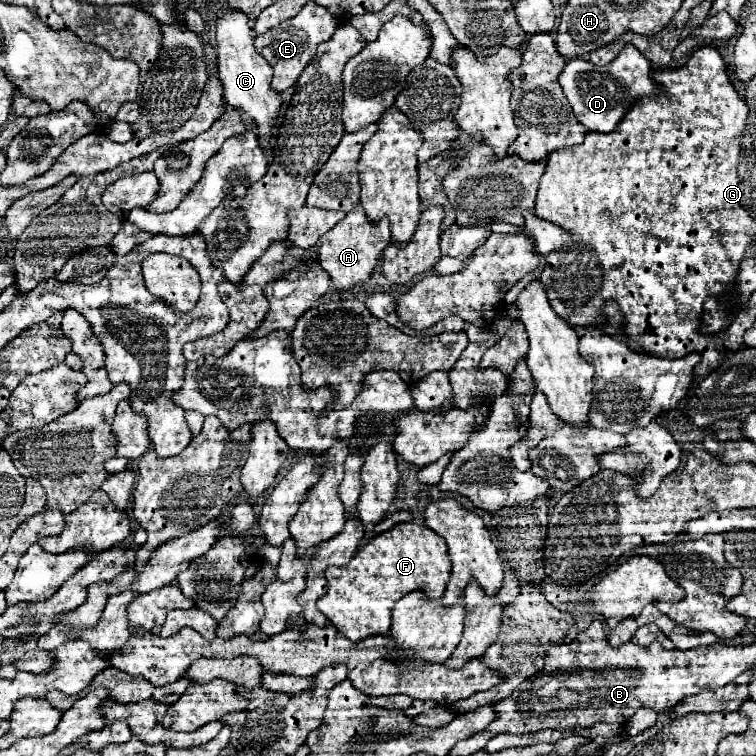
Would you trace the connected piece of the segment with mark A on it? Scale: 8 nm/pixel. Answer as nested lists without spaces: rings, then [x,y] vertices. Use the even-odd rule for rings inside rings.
[[[357,206],[351,212],[347,212],[347,216],[335,228],[331,228],[327,234],[323,234],[319,238],[319,244],[317,244],[319,266],[329,274],[333,288],[337,292],[345,292],[353,286],[367,284],[377,266],[377,260],[381,258],[381,252],[389,244],[389,240],[391,240],[391,232],[389,232],[387,220],[371,224],[371,222],[367,222],[363,208]]]

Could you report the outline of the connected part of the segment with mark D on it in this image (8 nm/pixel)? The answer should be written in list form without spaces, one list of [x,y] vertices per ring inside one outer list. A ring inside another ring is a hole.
[[[631,44],[623,46],[619,56],[605,66],[595,66],[589,60],[573,58],[559,74],[559,84],[573,108],[575,118],[593,132],[611,132],[627,114],[639,96],[657,96],[661,88],[651,80],[651,62]]]

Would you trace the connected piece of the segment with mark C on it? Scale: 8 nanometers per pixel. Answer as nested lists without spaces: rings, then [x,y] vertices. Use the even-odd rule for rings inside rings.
[[[223,2],[215,4],[215,14],[219,16],[217,20],[217,44],[219,44],[219,80],[223,84],[223,94],[225,94],[225,102],[237,110],[243,110],[247,116],[251,116],[257,124],[257,138],[259,138],[259,146],[263,150],[269,148],[269,138],[271,138],[271,130],[277,124],[279,118],[279,110],[281,110],[281,94],[275,92],[269,84],[273,78],[273,70],[269,68],[267,60],[263,60],[263,56],[255,50],[253,46],[253,36],[251,36],[251,28],[247,24],[247,16],[243,12],[237,10],[229,10]]]

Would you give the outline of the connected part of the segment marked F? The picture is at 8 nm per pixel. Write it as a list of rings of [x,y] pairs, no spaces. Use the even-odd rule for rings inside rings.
[[[419,522],[397,524],[361,546],[347,568],[327,568],[325,578],[329,582],[329,590],[323,598],[319,598],[317,608],[345,638],[361,642],[369,636],[389,632],[391,610],[405,594],[421,590],[429,598],[441,600],[449,572],[451,560],[441,536],[435,536],[431,528]]]

